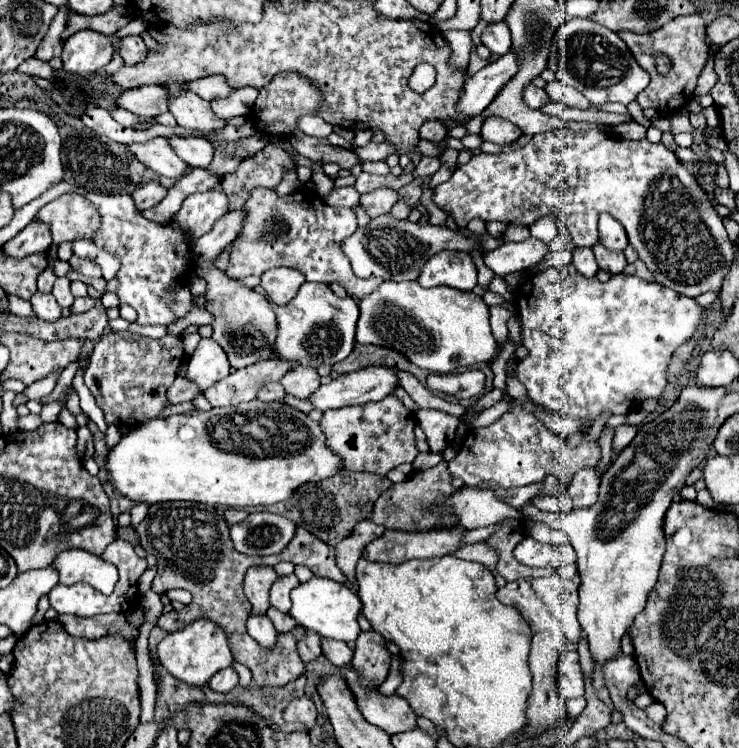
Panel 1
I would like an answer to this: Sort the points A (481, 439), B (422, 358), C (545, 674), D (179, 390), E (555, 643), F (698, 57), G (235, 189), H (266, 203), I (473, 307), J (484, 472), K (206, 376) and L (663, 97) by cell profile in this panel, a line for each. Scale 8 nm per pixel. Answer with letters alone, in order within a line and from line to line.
A J
B I
C E
D
F L
G
H
K

